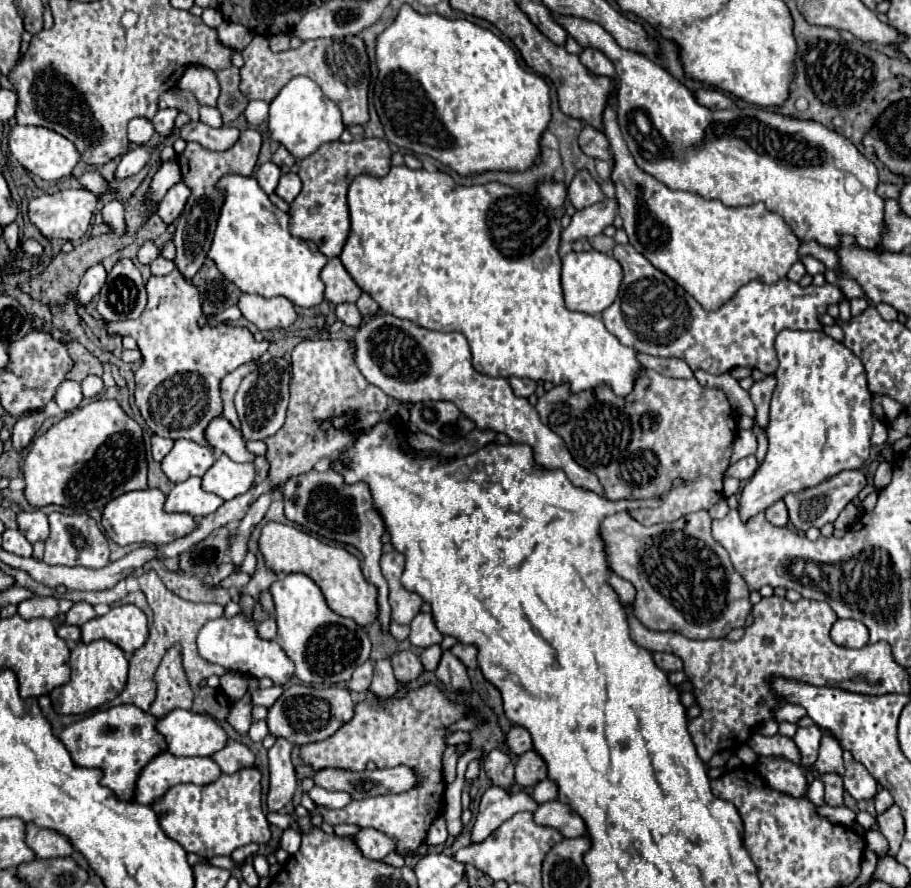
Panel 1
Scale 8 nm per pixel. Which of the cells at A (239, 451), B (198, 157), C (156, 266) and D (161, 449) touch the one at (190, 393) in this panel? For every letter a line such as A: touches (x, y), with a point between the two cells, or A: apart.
A: touches (207, 427)
B: touches (183, 274)
C: touches (164, 274)
D: touches (163, 436)

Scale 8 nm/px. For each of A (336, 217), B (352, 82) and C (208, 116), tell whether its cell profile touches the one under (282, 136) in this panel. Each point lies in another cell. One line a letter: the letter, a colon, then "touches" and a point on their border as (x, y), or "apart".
A: touches (317, 149)
B: touches (321, 92)
C: apart

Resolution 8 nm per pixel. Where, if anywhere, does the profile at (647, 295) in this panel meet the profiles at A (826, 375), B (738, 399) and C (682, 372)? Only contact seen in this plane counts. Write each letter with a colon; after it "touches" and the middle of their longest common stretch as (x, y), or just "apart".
A: touches (778, 334)
B: touches (711, 373)
C: touches (668, 357)

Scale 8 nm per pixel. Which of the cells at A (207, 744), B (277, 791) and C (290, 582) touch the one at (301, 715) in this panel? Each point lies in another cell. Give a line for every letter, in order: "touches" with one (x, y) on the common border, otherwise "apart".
A: apart
B: touches (286, 739)
C: touches (322, 686)

